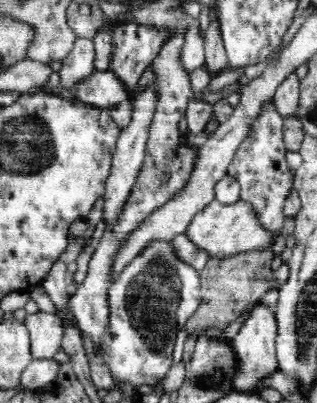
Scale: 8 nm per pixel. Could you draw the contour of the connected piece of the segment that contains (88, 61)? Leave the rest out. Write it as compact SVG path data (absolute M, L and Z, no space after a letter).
M76 37L73 39L73 47L69 55L65 56L57 66L61 81L60 86L64 92L66 86L71 86L77 81L91 76L97 71L96 47L93 39L88 37Z

